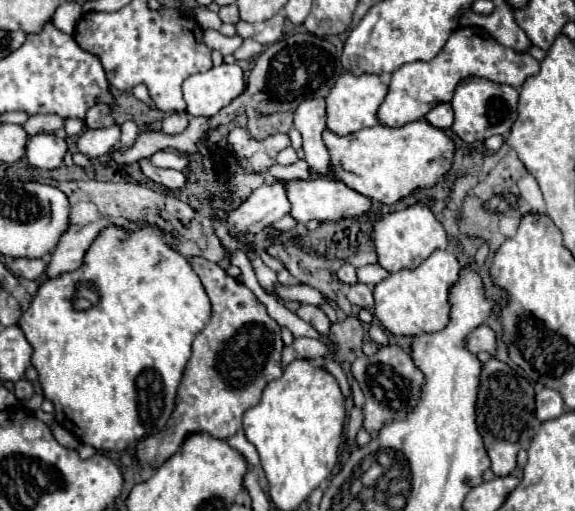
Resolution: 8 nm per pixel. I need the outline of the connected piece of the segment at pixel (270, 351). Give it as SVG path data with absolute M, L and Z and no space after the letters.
M190 257L188 263L200 277L202 287L212 301L212 321L192 343L192 357L168 425L158 435L146 437L138 445L138 461L144 469L160 467L192 433L208 433L216 439L228 439L238 433L242 429L244 411L260 401L264 385L282 375L280 355L284 343L280 339L280 325L266 313L266 307L256 295L236 279L228 277L224 269L212 261Z

